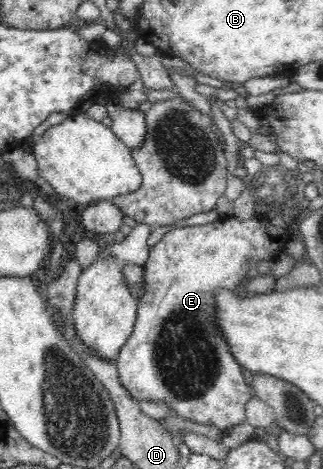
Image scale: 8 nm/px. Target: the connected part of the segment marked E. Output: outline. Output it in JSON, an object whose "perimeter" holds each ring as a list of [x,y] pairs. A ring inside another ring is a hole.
{"perimeter":[[[258,214],[244,221],[240,221],[234,216],[228,218],[224,217],[213,223],[176,227],[165,233],[160,241],[158,241],[154,247],[150,248],[149,259],[143,266],[146,295],[139,300],[133,332],[122,346],[117,360],[115,361],[119,373],[118,377],[120,378],[123,388],[126,389],[129,395],[138,402],[148,401],[168,404],[168,406],[170,406],[170,414],[176,413],[176,415],[180,415],[180,417],[184,417],[184,419],[190,419],[190,421],[194,421],[194,423],[200,423],[200,425],[213,425],[222,432],[226,431],[226,429],[230,429],[230,427],[234,427],[234,425],[244,423],[246,421],[245,406],[253,399],[255,393],[252,391],[248,375],[244,375],[242,369],[240,369],[240,365],[234,363],[234,357],[232,357],[232,353],[230,353],[226,341],[222,339],[222,333],[220,333],[218,327],[216,327],[216,313],[214,313],[216,307],[214,307],[215,299],[212,297],[212,293],[214,290],[220,290],[220,288],[230,290],[242,284],[248,278],[249,260],[254,261],[258,265],[261,263],[270,263],[277,257],[278,253],[282,251],[282,247],[291,233],[293,233],[292,227],[287,227],[287,225],[274,225],[265,219],[264,216]]]}

